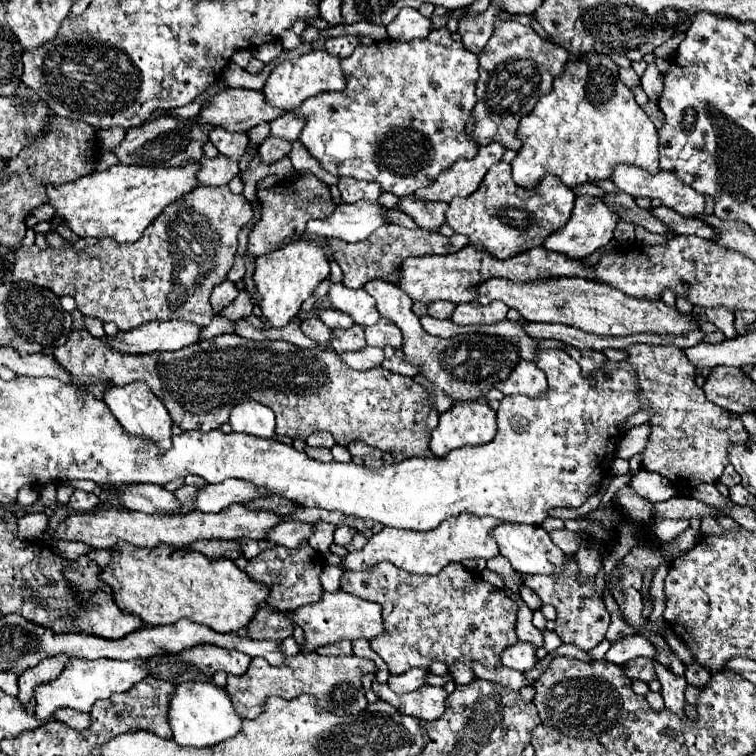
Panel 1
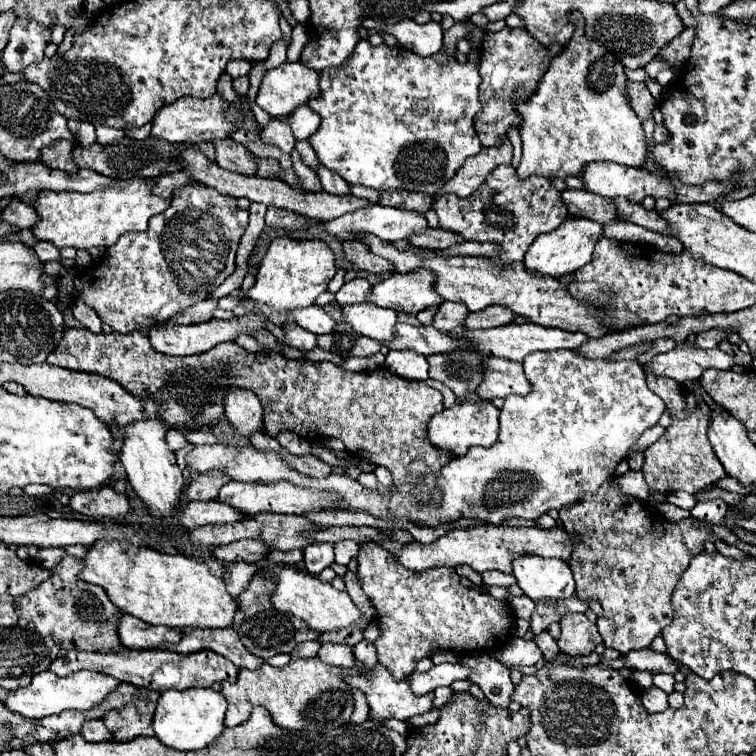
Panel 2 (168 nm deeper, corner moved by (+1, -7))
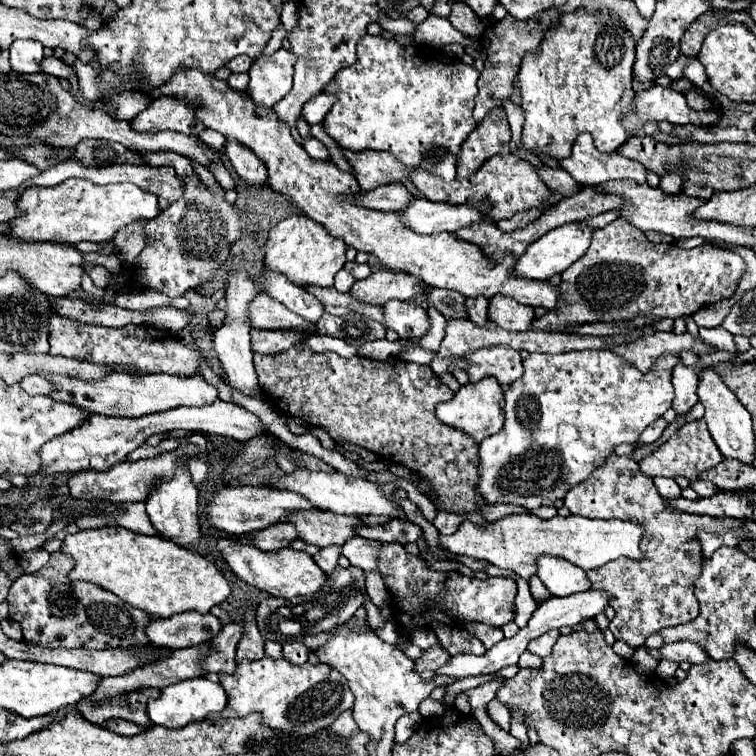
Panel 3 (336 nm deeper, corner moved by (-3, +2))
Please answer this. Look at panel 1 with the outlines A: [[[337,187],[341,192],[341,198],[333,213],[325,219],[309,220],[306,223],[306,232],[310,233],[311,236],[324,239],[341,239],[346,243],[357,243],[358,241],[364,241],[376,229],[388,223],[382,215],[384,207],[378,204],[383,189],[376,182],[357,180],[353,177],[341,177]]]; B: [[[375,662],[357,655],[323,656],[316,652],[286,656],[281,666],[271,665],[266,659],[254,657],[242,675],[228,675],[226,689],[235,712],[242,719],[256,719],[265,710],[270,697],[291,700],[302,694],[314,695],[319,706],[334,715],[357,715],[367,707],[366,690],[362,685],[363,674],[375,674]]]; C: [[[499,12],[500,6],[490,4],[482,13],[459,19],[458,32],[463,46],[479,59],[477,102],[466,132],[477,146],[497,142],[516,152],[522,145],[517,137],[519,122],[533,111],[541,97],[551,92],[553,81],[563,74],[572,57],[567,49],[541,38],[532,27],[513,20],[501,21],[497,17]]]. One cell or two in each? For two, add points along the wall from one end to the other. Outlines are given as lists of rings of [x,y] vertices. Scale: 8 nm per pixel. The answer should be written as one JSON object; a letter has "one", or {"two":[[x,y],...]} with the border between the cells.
{"A":{"two":[[340,201],[352,203],[365,199],[377,203]]},"B":"one","C":{"two":[[500,20],[494,25],[483,50],[477,55]]}}

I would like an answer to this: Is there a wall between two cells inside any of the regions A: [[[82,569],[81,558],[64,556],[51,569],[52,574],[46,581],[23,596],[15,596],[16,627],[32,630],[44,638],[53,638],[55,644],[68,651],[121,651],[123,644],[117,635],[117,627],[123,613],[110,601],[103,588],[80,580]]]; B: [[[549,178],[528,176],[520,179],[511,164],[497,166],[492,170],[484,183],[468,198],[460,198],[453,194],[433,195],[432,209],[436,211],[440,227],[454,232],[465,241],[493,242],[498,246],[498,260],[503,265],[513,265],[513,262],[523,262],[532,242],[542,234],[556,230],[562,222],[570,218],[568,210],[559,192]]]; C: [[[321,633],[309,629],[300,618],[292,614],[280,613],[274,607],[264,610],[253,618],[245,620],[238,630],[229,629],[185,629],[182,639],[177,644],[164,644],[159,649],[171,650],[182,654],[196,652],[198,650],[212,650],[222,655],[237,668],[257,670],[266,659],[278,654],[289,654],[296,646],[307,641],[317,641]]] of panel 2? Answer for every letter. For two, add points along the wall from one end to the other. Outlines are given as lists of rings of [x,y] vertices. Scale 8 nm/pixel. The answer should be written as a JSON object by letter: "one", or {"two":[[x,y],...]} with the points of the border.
{"A":"one","B":"one","C":{"two":[[237,630],[236,632],[242,644],[264,660]]}}

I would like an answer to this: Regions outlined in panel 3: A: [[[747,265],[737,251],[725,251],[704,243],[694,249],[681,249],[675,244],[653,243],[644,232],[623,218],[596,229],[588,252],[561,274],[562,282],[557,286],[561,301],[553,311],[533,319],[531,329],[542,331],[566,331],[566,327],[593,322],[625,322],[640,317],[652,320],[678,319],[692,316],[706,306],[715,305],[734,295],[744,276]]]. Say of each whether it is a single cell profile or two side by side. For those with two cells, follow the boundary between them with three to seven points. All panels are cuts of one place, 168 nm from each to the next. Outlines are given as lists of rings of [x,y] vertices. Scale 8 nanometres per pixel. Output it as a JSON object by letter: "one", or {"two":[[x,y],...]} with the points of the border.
{"A":"one"}

